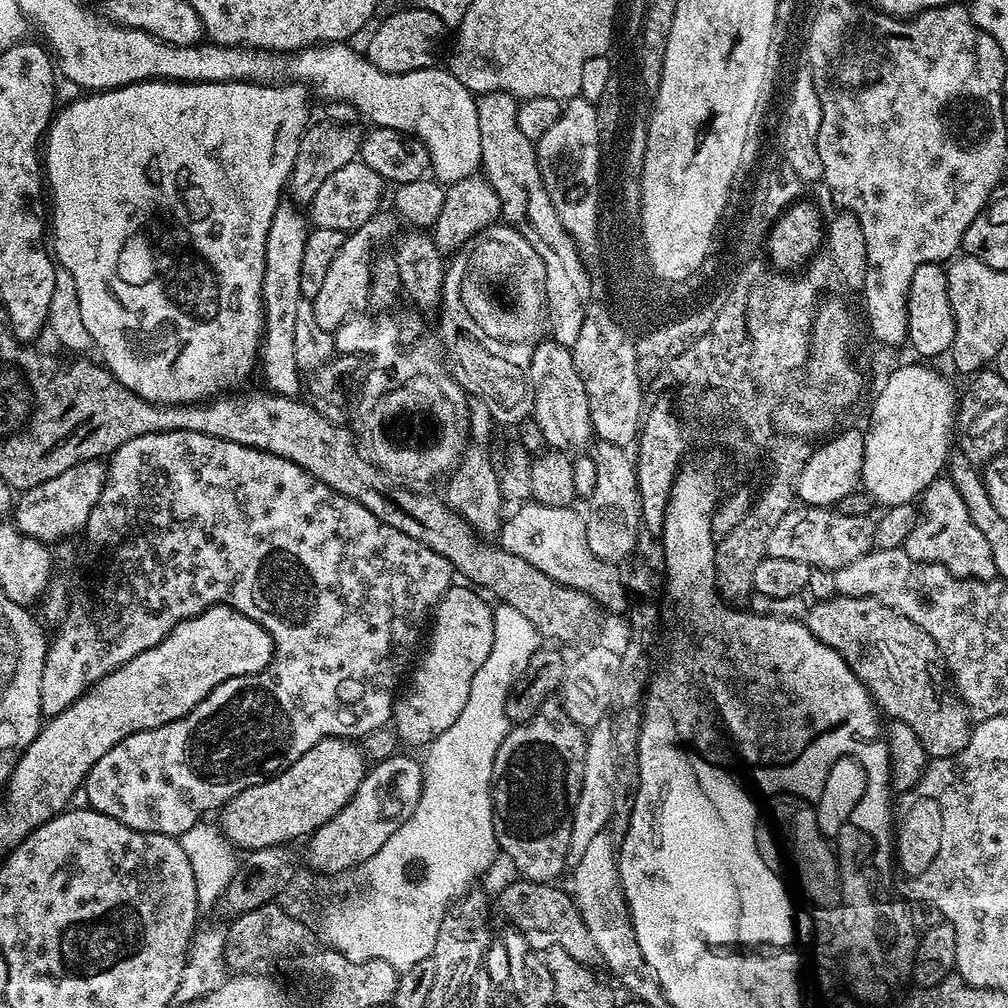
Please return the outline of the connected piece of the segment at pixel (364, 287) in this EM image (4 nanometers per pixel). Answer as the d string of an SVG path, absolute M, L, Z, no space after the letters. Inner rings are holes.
M377 218L366 222L345 239L342 250L338 250L338 258L334 258L326 274L322 290L318 290L318 298L312 301L314 318L318 318L318 326L322 326L322 330L335 333L341 324L345 324L347 320L353 319L368 308L368 291L374 259L374 252L371 252L372 240L384 240L391 232L391 222Z

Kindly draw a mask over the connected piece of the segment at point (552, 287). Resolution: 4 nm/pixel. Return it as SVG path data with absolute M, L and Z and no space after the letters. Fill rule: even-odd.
M490 92L477 99L478 134L482 134L480 163L488 185L500 199L503 223L518 230L518 234L522 234L522 238L526 238L526 242L530 242L530 246L538 250L538 258L542 258L548 299L547 327L550 329L551 339L558 341L564 348L571 349L572 344L578 342L584 309L588 307L592 295L591 283L588 281L589 269L584 268L585 257L554 210L536 161L534 141L526 138L522 130L518 130L517 103L517 98L506 92Z

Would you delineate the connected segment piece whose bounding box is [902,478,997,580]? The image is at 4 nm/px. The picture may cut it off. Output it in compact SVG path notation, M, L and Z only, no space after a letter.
M947 478L930 482L930 486L922 494L923 500L924 512L922 508L922 515L902 546L904 552L918 562L937 564L950 570L950 574L954 574L959 580L997 579L994 554L990 554L986 537L970 519L966 502L962 502L958 490L954 490L954 482Z

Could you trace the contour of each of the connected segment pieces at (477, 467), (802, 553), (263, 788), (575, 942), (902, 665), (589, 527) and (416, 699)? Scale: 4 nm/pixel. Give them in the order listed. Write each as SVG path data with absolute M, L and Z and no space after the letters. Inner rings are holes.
M472 400L469 403L467 416L467 427L470 429L471 443L465 447L459 463L452 468L450 475L447 477L447 480L449 480L446 503L452 511L458 513L481 537L492 538L499 533L502 527L502 515L500 516L502 499L500 490L493 483L492 472L489 472L488 468L490 464L490 448L488 443L484 445L492 436L494 421L490 410L486 410L486 406L481 400Z
M793 506L781 518L778 526L770 530L770 538L766 538L766 550L774 558L791 558L793 562L806 562L812 568L835 570L873 551L875 533L875 523L868 516L850 517L840 514L832 506Z
M332 736L306 750L284 772L269 776L258 786L250 786L230 798L219 809L219 830L229 844L243 850L303 841L350 802L365 771L366 759L361 749L351 739Z
M516 878L513 884L508 884L500 892L500 897L494 904L500 907L500 912L509 920L511 927L523 932L525 941L537 954L556 950L570 954L574 962L582 962L589 966L601 963L599 950L594 946L594 938L590 938L590 930L586 930L586 922L582 922L582 914L578 914L576 904L571 895L555 883L534 882Z
M839 594L832 598L809 603L806 623L810 634L814 634L818 642L830 646L830 650L839 652L846 666L850 666L854 675L872 693L877 709L885 717L901 720L914 730L928 758L932 760L950 758L964 749L966 742L974 734L968 710L955 691L944 692L944 687L949 687L950 684L948 669L944 667L944 659L940 656L934 638L930 638L930 634L926 634L922 626L910 622L906 614L898 614L898 610L874 598L858 598Z
M600 440L590 452L598 478L590 497L592 509L586 512L584 521L586 542L596 557L609 562L626 559L635 550L636 539L642 535L636 466L633 457L630 454L628 457L628 452L627 447L605 440Z
M463 587L449 588L437 604L426 636L424 657L422 652L420 665L419 660L415 665L416 673L415 668L411 673L412 685L408 693L405 696L403 693L394 705L394 729L401 745L427 746L434 738L438 738L438 734L442 734L442 730L450 730L458 714L462 714L466 698L470 698L470 682L474 682L474 674L478 674L482 662L486 662L486 654L490 652L493 605L487 604L479 591Z

